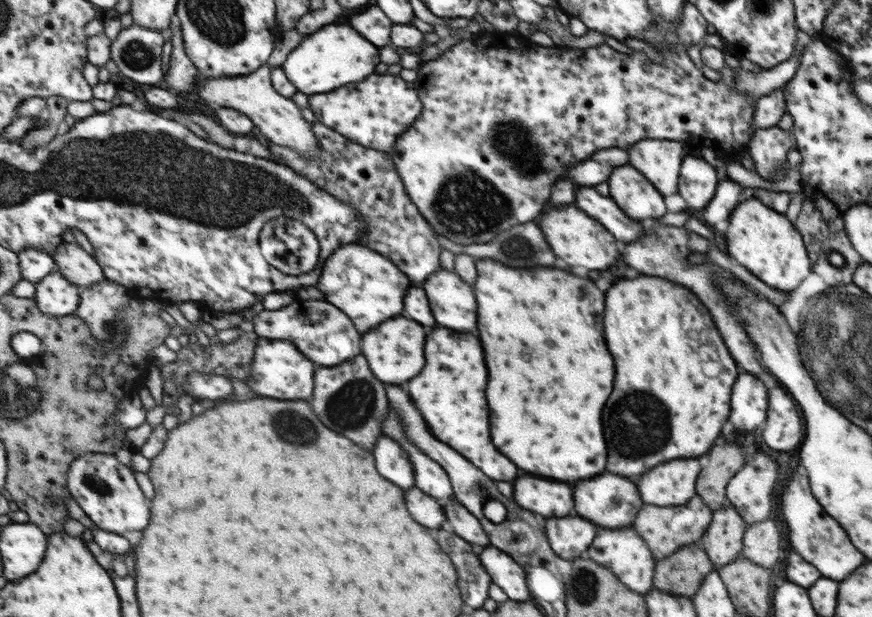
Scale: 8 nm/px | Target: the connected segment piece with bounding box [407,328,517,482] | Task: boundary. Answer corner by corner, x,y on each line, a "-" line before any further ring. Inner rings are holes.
435,328
431,336
427,336
427,368
423,368
415,380
407,382
407,394
439,442
463,456
469,456
465,460
477,466
491,480
505,482
517,476
517,468
491,444
489,412
483,394
485,382
487,370
479,340
467,332

